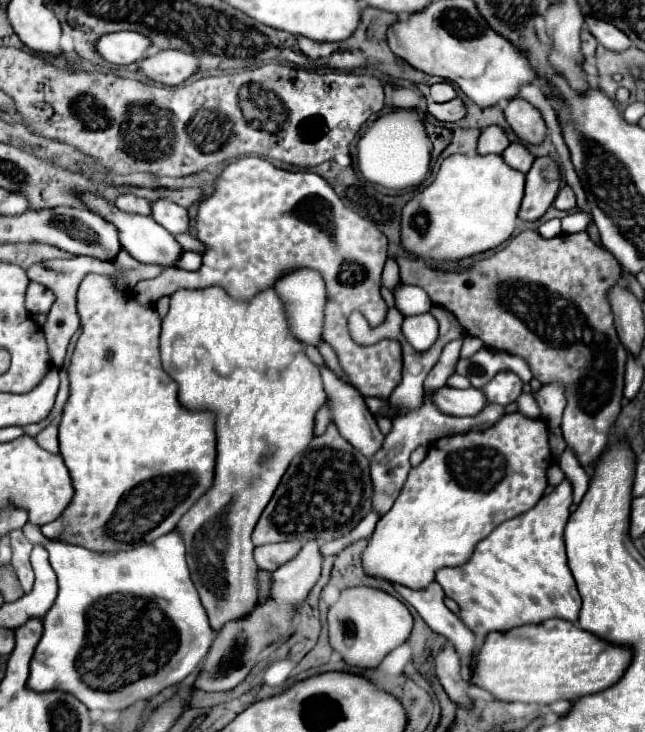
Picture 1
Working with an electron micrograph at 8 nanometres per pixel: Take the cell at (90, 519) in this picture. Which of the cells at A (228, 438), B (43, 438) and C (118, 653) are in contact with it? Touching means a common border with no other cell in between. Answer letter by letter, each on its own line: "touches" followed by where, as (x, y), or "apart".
A: touches (192, 411)
B: touches (58, 438)
C: touches (100, 552)

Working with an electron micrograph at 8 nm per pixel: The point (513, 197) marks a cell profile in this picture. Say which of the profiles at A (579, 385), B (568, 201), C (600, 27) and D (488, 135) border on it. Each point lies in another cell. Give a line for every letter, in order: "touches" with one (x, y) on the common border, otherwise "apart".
A: touches (419, 258)
B: apart
C: apart
D: touches (489, 154)

